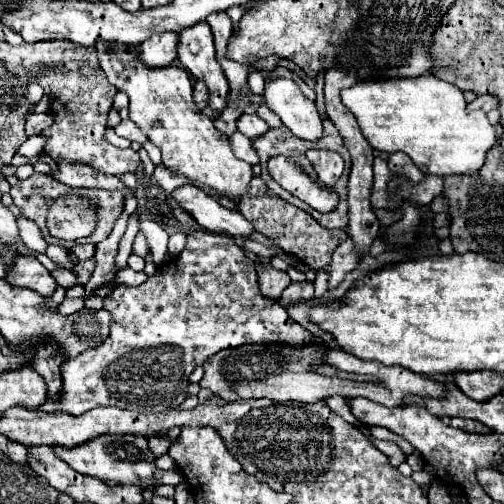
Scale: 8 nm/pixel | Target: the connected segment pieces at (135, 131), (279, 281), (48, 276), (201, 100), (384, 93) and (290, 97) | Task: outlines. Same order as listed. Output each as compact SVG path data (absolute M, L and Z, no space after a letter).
M122 120L122 122L114 128L114 132L116 132L118 136L122 136L122 138L128 138L130 142L138 142L138 144L148 142L148 138L142 134L142 130L140 130L132 120Z
M256 264L256 270L258 270L258 282L260 282L260 292L264 298L270 298L270 300L280 300L284 288L290 286L290 278L286 272L280 272L272 266L264 266L264 264Z
M16 258L14 260L14 272L6 280L12 286L29 288L44 297L51 296L58 288L58 282L52 276L52 272L48 272L38 260L28 262L26 258Z
M202 80L194 82L194 102L200 106L200 110L208 106L208 86Z
M432 74L420 78L402 78L394 82L358 82L352 88L342 90L342 102L356 116L362 134L368 138L368 142L372 142L376 150L406 152L424 174L472 176L478 172L478 150L490 150L498 142L498 134L488 122L486 112L466 112L466 100L462 90Z
M274 78L264 88L266 104L280 116L286 128L298 138L318 140L322 136L322 118L316 104L308 100L290 78Z

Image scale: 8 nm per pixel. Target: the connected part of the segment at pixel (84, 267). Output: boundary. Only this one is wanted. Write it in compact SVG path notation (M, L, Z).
M72 258L78 266L74 268L74 272L78 274L78 278L80 278L80 284L84 286L86 282L88 282L88 278L90 278L90 274L92 274L92 270L94 270L94 260L76 260L76 258Z

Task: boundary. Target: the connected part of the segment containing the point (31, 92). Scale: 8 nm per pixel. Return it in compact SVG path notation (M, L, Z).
M31 82L27 85L25 98L29 103L38 104L43 95L44 90L39 84Z

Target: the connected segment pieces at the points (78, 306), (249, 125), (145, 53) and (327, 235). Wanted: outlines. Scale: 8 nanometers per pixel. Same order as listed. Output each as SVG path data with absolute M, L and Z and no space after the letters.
M65 298L64 301L58 307L58 312L63 316L70 315L74 312L78 312L85 307L83 298Z
M242 114L240 122L238 122L238 130L250 138L258 138L258 136L266 134L270 128L258 114Z
M154 34L152 38L144 40L140 46L140 60L150 66L170 66L176 62L176 46L178 46L178 34Z
M260 176L252 178L252 190L248 192L248 198L244 198L244 202L240 202L238 210L240 210L240 214L244 214L246 220L250 220L256 226L256 230L260 234L272 238L286 254L296 256L300 262L304 262L306 266L310 266L316 272L322 270L332 260L332 254L338 248L338 244L348 238L348 234L344 230L324 228L308 212L304 212L304 210L292 206L290 202L282 200L280 196L272 194Z

